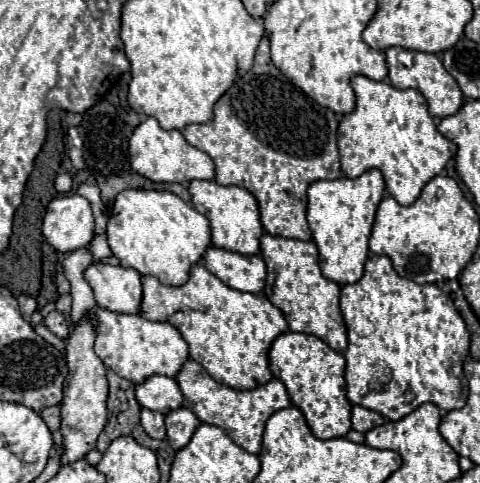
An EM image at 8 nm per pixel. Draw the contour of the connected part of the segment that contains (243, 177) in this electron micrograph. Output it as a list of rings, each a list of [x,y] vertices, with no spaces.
[[[262,37],[260,47],[256,51],[254,67],[244,77],[238,79],[238,85],[234,83],[218,99],[218,103],[214,105],[214,119],[204,125],[188,125],[182,131],[182,135],[192,147],[212,157],[216,165],[216,177],[214,177],[216,183],[240,185],[256,197],[260,207],[260,221],[266,233],[310,241],[312,233],[306,223],[306,203],[308,203],[306,189],[312,181],[340,177],[336,129],[338,129],[338,117],[334,111],[320,107],[316,101],[304,95],[304,91],[298,93],[298,97],[288,93],[288,89],[284,93],[284,77],[270,59],[270,41],[268,37]]]

